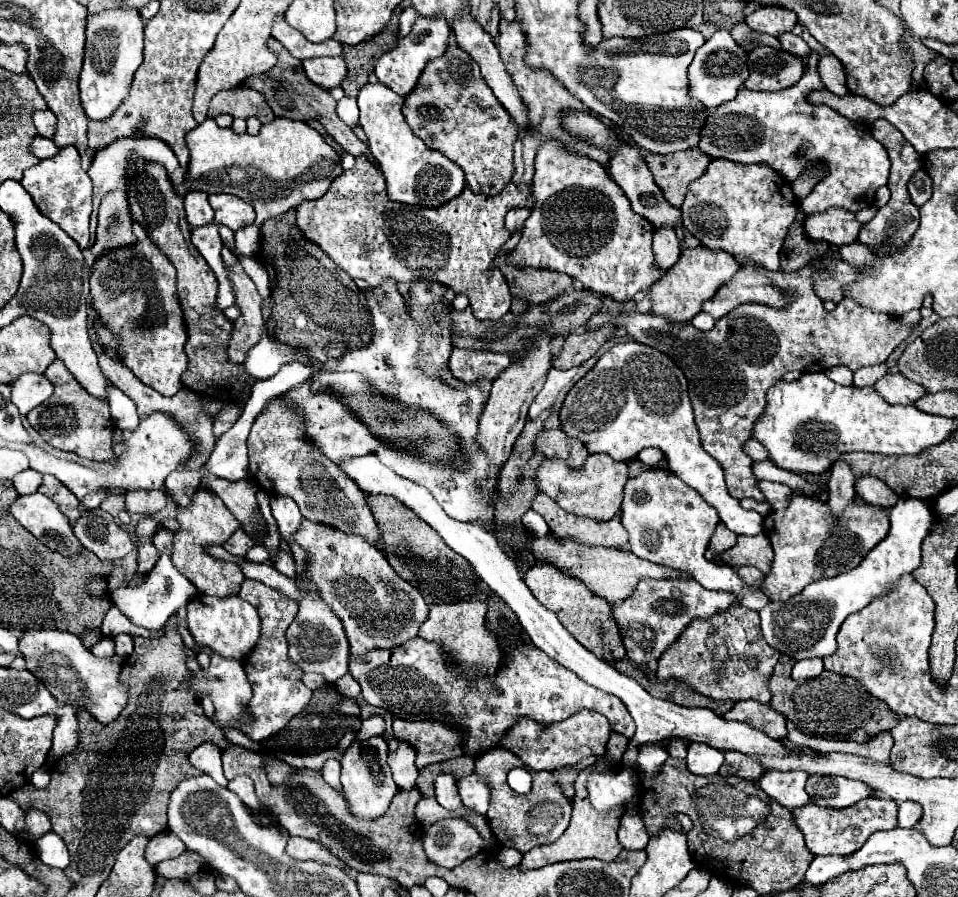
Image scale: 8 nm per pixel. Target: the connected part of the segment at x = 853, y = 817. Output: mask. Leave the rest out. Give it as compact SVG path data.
M865 798L845 810L827 810L817 808L815 804L807 804L803 808L795 808L793 822L803 832L805 842L811 844L811 852L819 854L853 854L857 848L865 844L865 840L877 830L897 828L897 806L893 800L881 798Z

